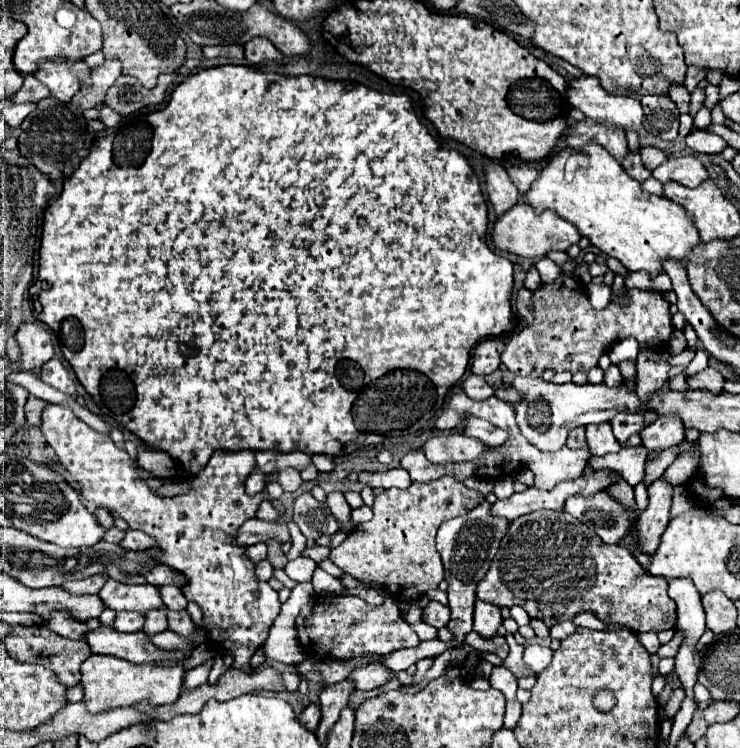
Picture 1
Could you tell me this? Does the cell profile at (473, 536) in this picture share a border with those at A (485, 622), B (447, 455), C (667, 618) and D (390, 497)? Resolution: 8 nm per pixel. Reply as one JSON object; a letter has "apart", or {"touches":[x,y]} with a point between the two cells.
{"A":{"touches":[473,614]},"B":"apart","C":{"touches":[491,562]},"D":{"touches":[438,529]}}

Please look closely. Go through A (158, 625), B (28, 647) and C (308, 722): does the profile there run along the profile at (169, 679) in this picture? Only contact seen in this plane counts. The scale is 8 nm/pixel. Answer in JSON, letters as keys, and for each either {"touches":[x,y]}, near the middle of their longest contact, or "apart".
{"A":"apart","B":{"touches":[80,667]},"C":"apart"}

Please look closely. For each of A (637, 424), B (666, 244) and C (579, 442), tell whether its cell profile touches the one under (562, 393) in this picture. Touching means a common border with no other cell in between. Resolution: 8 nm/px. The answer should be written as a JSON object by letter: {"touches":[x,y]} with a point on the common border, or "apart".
{"A":{"touches":[622,411]},"B":"apart","C":{"touches":[570,431]}}

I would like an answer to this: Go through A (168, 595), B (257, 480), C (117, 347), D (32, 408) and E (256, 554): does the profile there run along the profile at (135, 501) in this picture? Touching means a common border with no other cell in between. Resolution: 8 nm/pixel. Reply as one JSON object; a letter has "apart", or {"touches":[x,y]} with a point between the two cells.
{"A":{"touches":[184,595]},"B":{"touches":[244,486]},"C":{"touches":[223,449]},"D":{"touches":[41,415]},"E":{"touches":[248,557]}}

